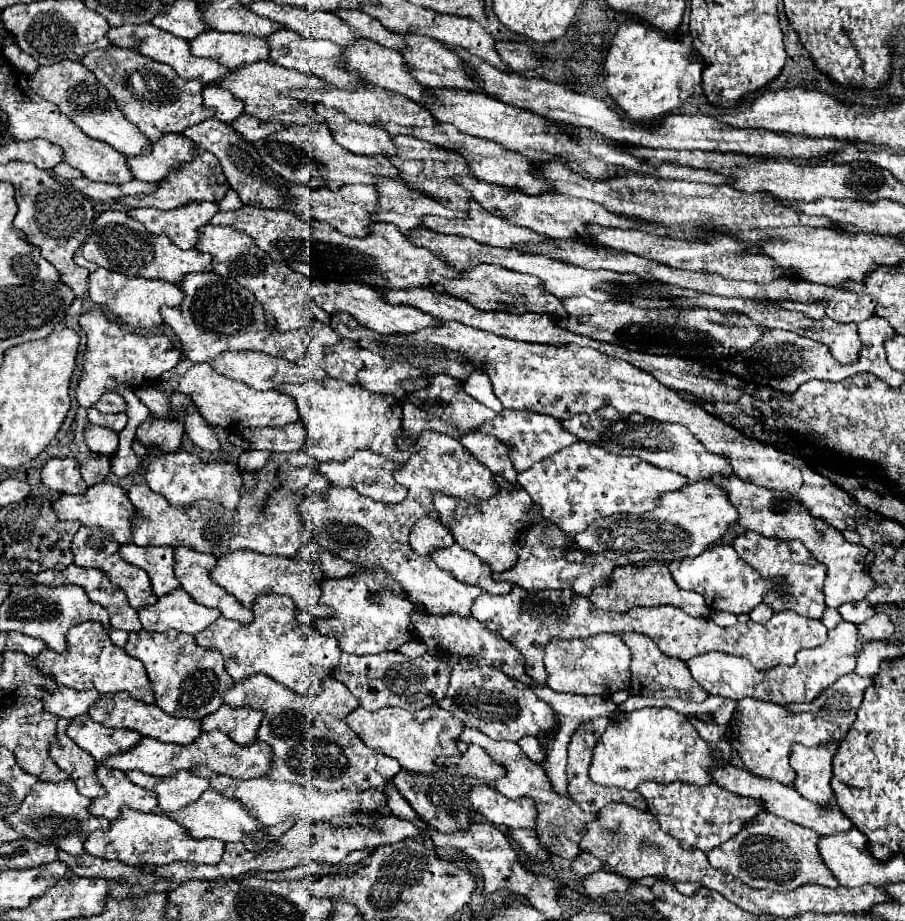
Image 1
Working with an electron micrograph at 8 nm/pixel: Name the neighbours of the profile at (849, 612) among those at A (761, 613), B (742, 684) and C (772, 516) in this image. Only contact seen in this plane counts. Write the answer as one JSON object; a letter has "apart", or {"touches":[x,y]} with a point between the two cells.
{"A":"apart","B":{"touches":[850,622]},"C":{"touches":[851,602]}}

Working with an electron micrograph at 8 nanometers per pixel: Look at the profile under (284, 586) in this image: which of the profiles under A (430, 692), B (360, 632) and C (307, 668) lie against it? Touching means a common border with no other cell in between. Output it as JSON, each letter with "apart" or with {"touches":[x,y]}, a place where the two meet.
{"A":"apart","B":{"touches":[320,603]},"C":{"touches":[276,595]}}

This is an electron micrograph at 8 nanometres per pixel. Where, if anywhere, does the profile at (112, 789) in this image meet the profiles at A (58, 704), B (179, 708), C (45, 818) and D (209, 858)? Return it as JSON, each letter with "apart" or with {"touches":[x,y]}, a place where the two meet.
{"A":"apart","B":"apart","C":{"touches":[95,815]},"D":{"touches":[132,809]}}

